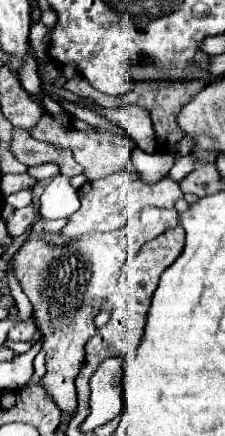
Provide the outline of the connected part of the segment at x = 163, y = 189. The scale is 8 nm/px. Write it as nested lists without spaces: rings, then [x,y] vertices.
[[[114,172],[106,178],[86,182],[80,188],[80,208],[78,208],[78,212],[74,212],[70,216],[70,222],[66,224],[62,234],[64,234],[64,238],[70,240],[70,238],[82,238],[88,232],[116,230],[116,228],[122,228],[126,224],[126,220],[130,216],[134,216],[136,212],[140,212],[142,208],[148,208],[148,206],[174,208],[174,202],[182,196],[184,194],[182,194],[178,182],[174,182],[170,178],[164,178],[162,182],[150,186],[150,184],[144,184],[142,180],[130,178],[130,174],[126,174],[126,172]]]

